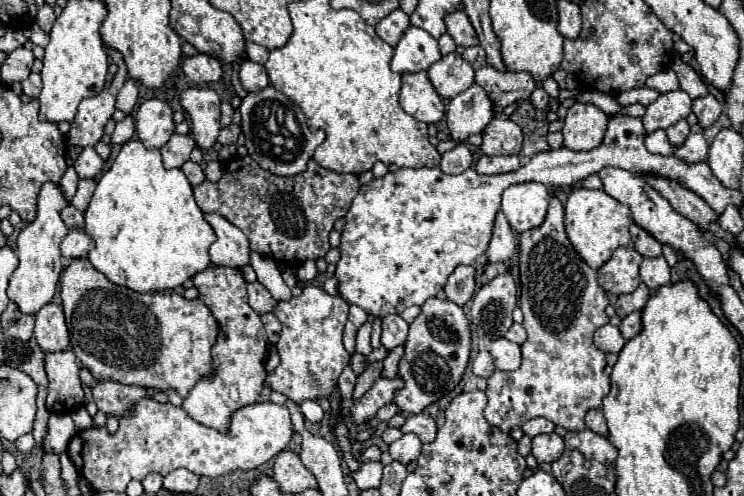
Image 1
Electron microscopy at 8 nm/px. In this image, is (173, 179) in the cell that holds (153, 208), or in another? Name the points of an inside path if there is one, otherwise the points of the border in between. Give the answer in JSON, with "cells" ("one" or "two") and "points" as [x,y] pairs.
{"cells":"one","points":[[162,192]]}

